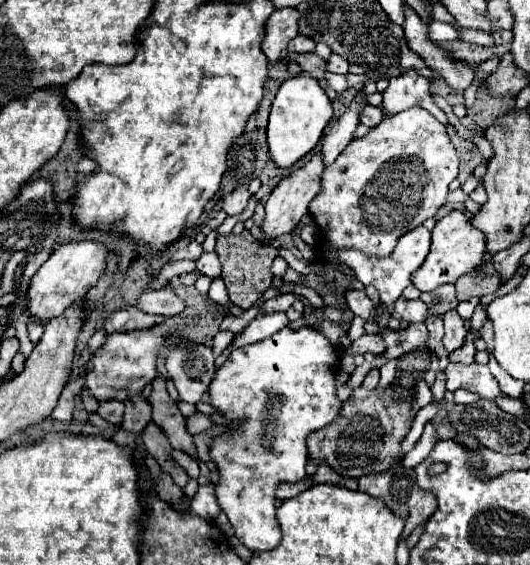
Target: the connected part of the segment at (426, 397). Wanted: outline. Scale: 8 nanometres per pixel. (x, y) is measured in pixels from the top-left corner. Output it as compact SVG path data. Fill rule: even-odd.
M419 381L415 385L415 391L417 391L417 399L413 403L413 411L419 411L421 407L425 407L427 403L431 403L433 399L433 393L431 393L431 387L425 383L425 381Z

